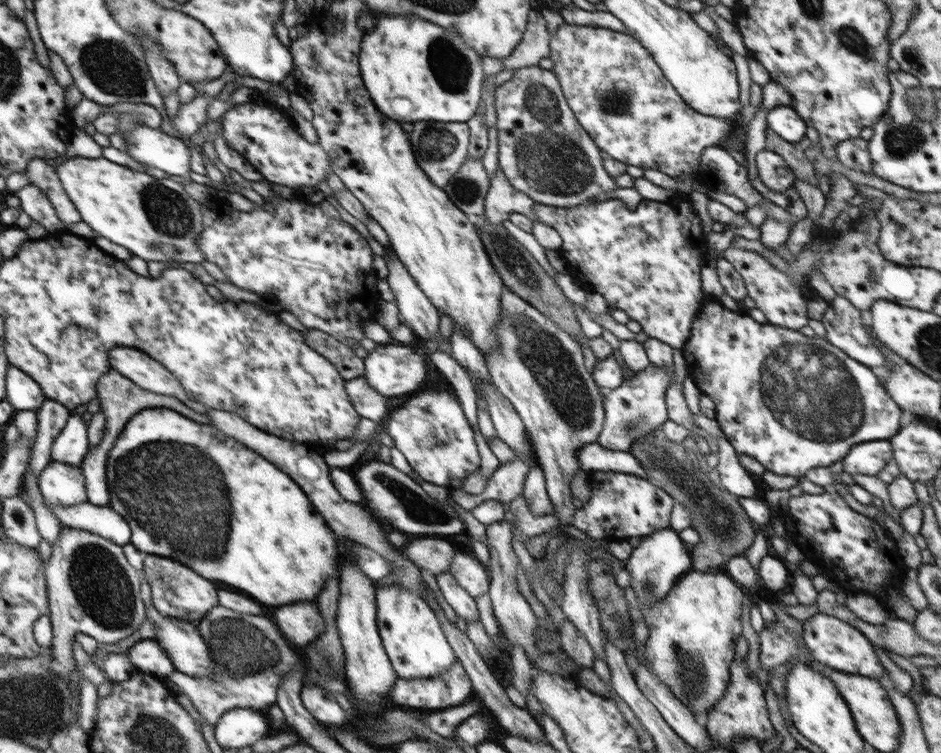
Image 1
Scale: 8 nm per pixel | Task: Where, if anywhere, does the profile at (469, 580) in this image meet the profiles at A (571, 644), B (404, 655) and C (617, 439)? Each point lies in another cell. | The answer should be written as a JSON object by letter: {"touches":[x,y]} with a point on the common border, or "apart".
{"A":"apart","B":"apart","C":"apart"}

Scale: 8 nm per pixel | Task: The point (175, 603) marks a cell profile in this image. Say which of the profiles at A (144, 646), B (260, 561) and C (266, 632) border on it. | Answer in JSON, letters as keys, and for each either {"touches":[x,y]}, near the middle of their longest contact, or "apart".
{"A":"apart","B":{"touches":[186,566]},"C":{"touches":[206,612]}}

